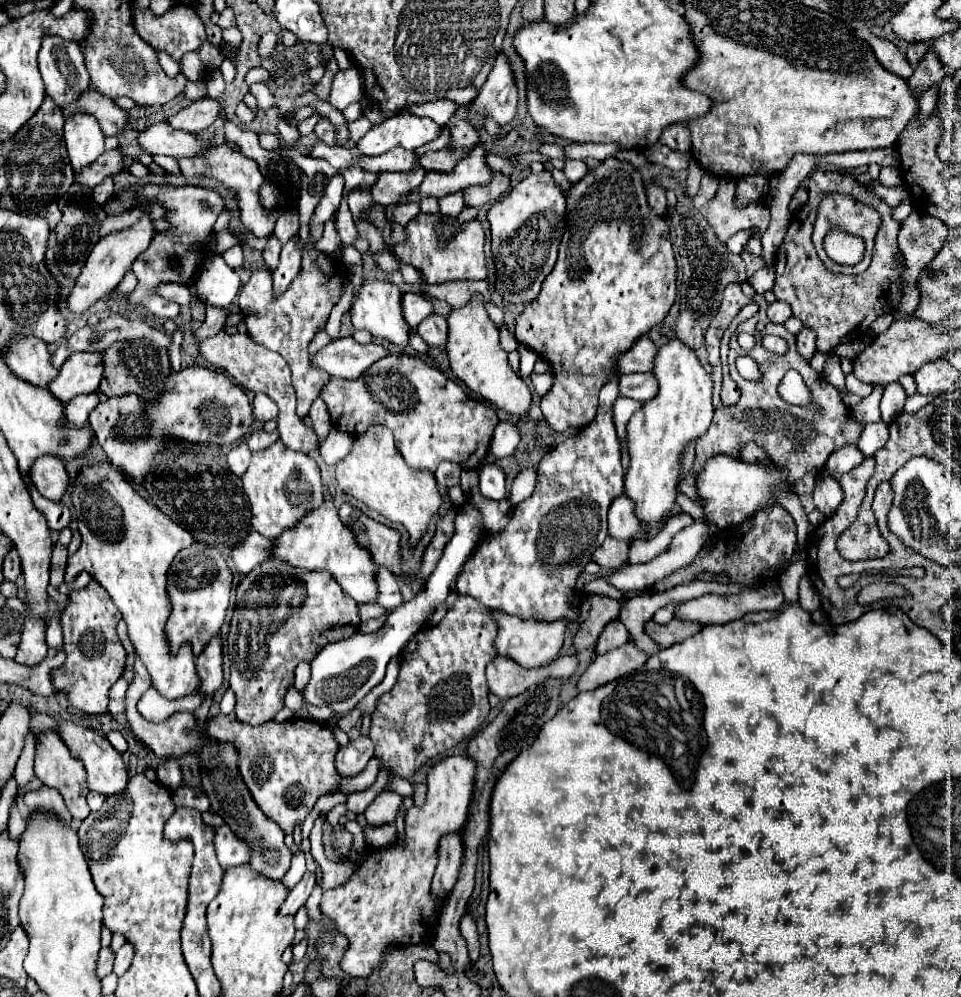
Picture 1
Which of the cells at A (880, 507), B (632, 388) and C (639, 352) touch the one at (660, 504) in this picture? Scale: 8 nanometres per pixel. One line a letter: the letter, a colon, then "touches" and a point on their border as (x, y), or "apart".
A: apart
B: touches (658, 386)
C: touches (655, 358)

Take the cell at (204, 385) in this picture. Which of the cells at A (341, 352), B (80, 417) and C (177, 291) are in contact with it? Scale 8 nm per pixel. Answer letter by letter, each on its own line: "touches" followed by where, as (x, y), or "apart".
A: apart
B: touches (90, 413)
C: apart

